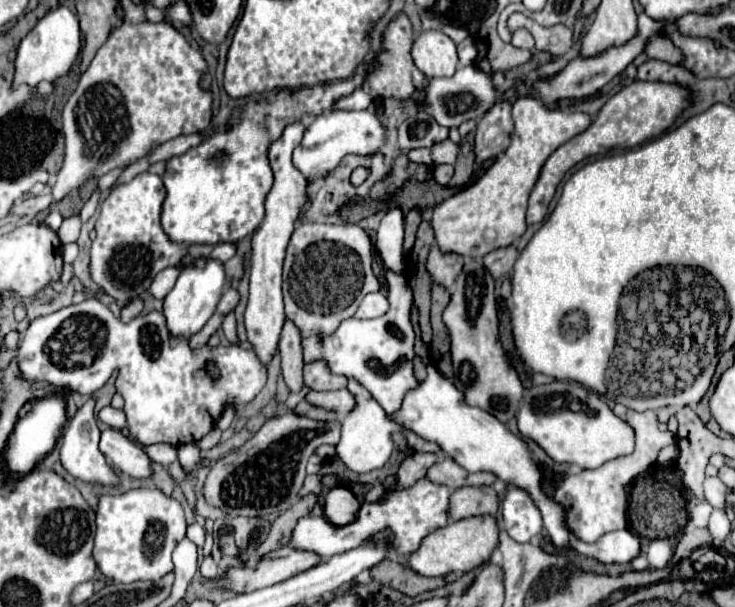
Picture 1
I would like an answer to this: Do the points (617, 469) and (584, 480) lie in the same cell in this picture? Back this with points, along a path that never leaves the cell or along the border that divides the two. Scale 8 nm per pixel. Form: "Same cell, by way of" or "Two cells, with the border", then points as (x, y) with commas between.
Same cell, by way of (600, 478)

